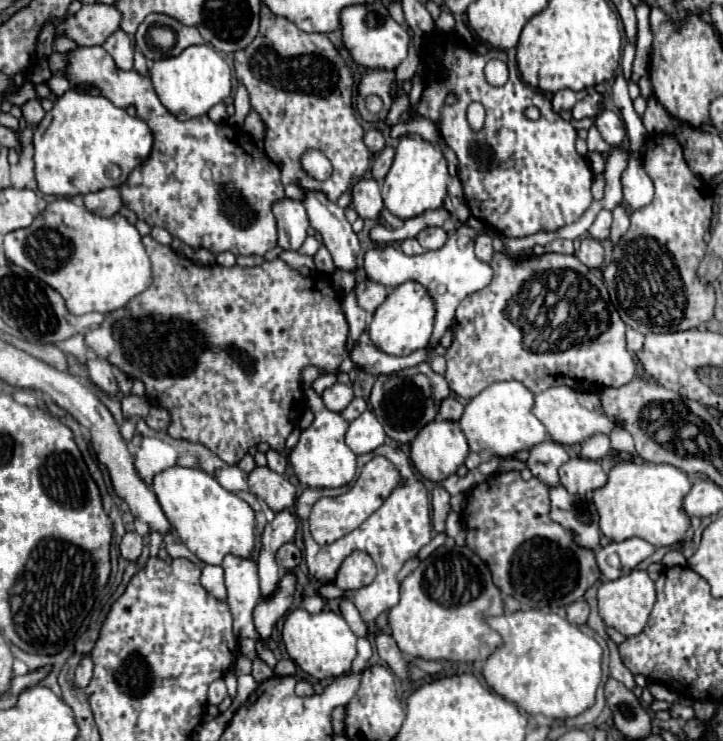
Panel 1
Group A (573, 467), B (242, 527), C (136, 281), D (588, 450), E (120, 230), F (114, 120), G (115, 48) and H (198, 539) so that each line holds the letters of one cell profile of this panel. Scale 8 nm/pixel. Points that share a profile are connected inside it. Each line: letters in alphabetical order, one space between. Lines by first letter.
A
B H
C E
D
F
G

